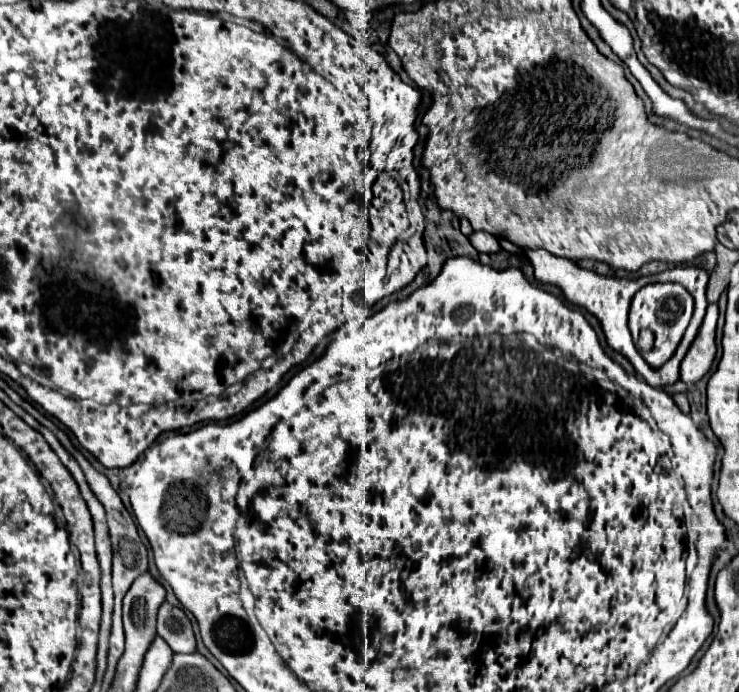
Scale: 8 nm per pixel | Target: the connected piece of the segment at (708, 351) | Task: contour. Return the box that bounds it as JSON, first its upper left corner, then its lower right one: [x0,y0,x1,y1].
[681,304,717,384]

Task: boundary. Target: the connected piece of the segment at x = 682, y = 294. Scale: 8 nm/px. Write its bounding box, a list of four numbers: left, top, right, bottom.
[629,284,693,368]

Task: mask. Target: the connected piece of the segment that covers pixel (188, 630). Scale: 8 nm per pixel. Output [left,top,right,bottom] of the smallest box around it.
[157,602,195,652]

